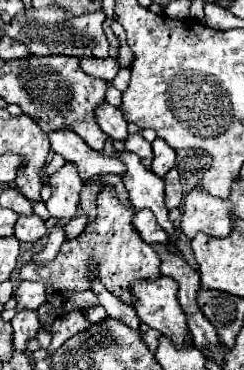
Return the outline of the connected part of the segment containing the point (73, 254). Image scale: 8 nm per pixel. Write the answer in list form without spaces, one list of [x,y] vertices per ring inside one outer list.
[[[104,186],[98,194],[98,218],[94,220],[94,224],[86,226],[84,234],[80,234],[78,238],[66,240],[58,256],[52,262],[44,264],[42,268],[32,262],[26,262],[20,268],[18,280],[42,282],[46,286],[46,300],[56,308],[58,316],[70,310],[84,310],[98,304],[94,292],[90,290],[90,282],[88,282],[90,274],[86,270],[86,264],[92,258],[98,264],[96,276],[104,282],[104,286],[112,294],[116,294],[122,302],[132,304],[134,298],[130,296],[128,286],[134,280],[152,280],[160,276],[160,258],[150,248],[150,244],[142,240],[138,230],[134,230],[132,220],[134,220],[134,208],[124,206],[118,200],[116,190],[112,186]]]

